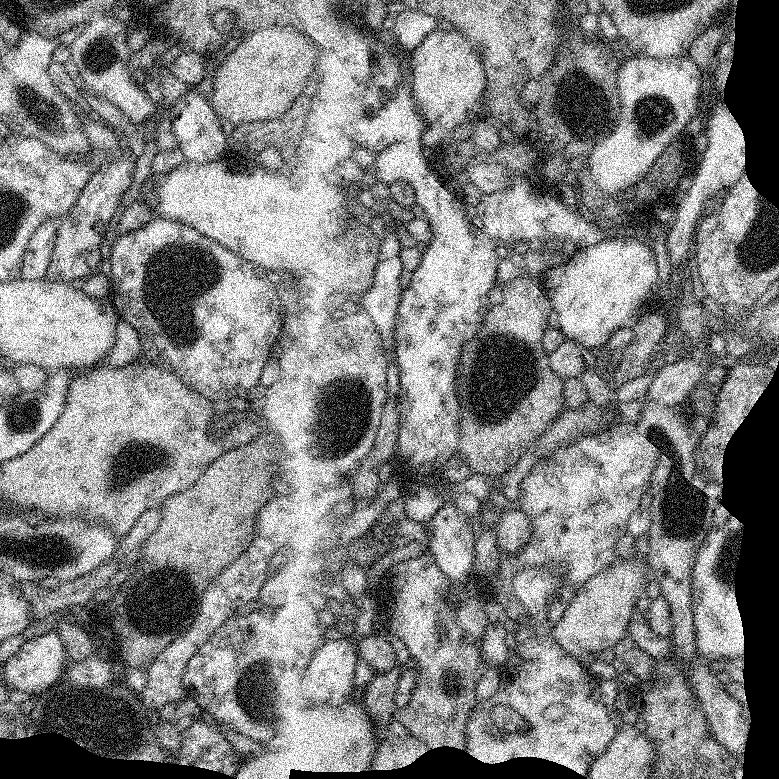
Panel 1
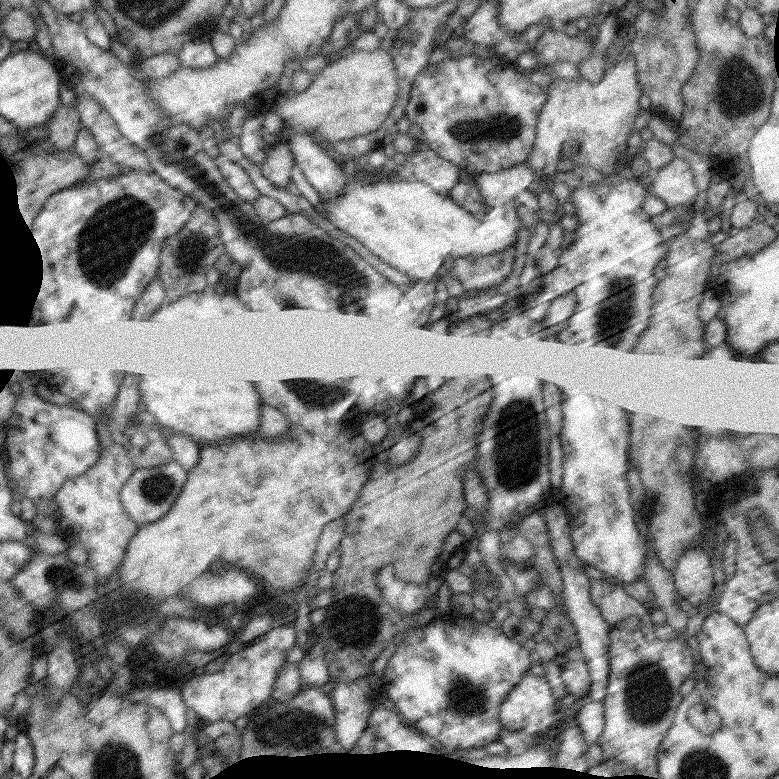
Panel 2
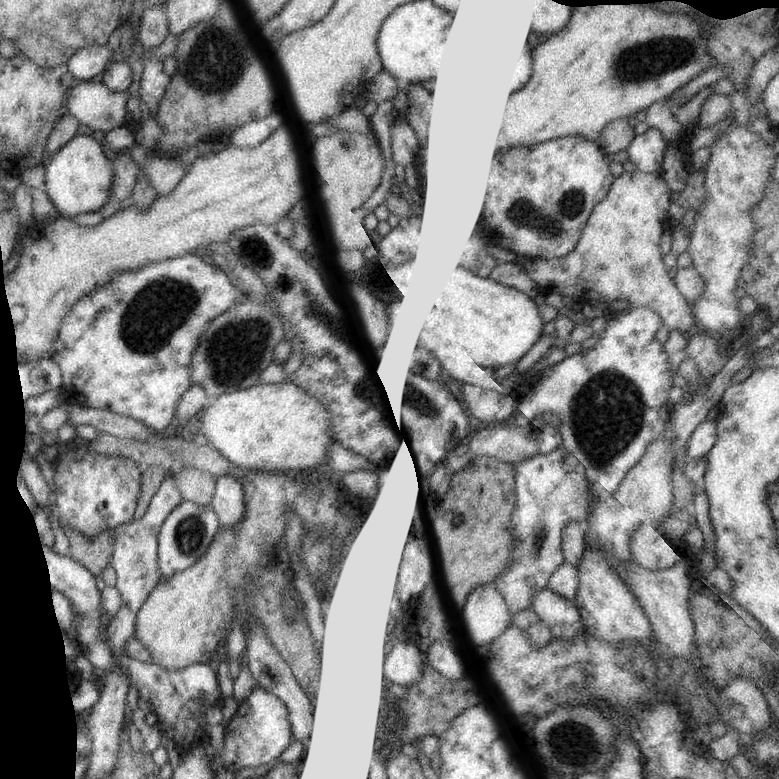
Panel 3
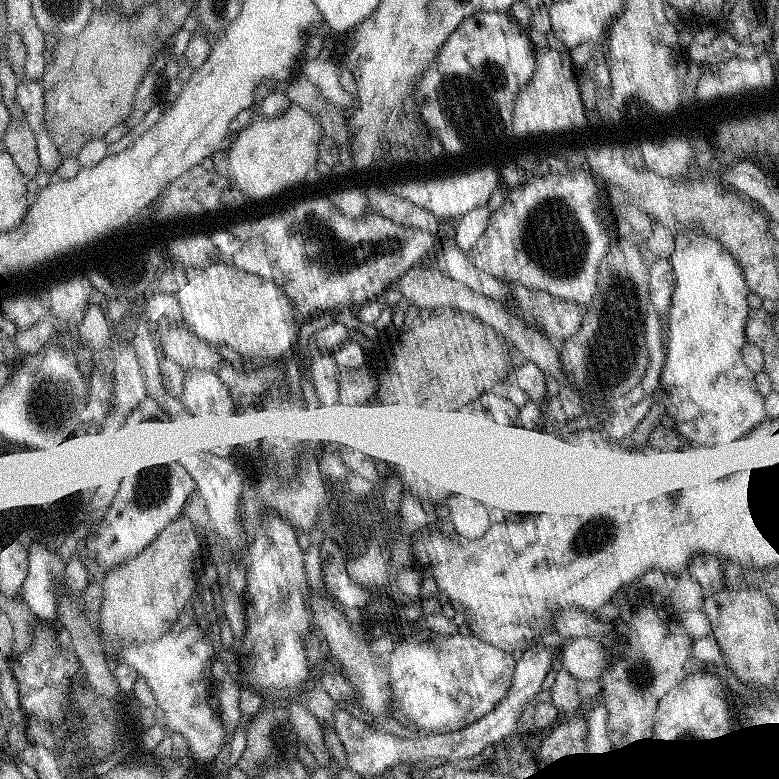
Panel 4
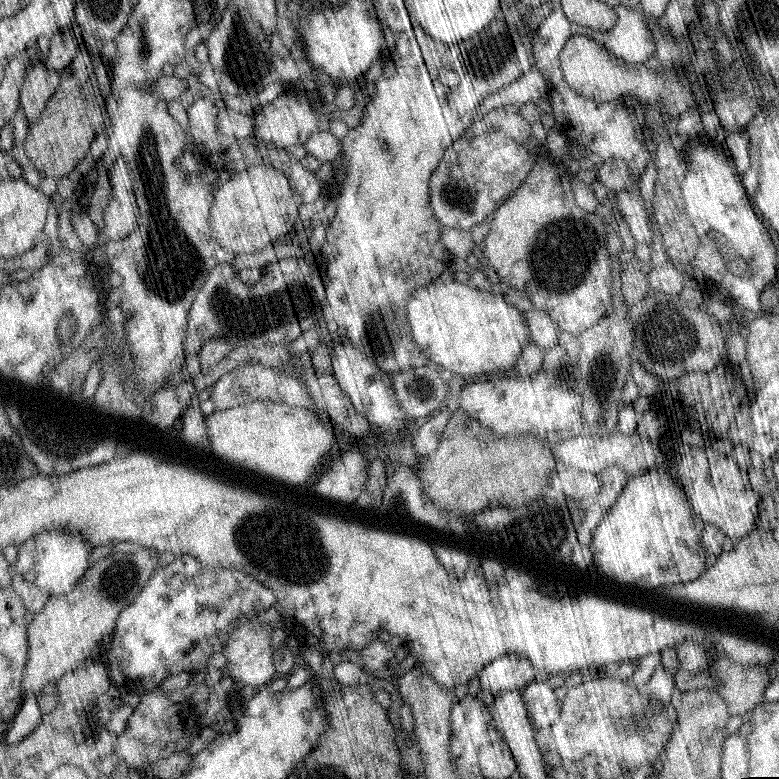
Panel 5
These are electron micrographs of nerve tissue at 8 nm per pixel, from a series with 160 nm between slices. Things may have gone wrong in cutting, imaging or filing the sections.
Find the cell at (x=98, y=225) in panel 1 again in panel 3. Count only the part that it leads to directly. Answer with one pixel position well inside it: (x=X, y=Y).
(x=233, y=353)

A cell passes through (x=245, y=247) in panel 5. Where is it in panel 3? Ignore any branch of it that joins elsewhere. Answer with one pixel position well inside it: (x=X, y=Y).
(x=343, y=170)

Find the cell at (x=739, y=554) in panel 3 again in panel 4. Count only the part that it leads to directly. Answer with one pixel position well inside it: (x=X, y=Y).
(x=712, y=397)

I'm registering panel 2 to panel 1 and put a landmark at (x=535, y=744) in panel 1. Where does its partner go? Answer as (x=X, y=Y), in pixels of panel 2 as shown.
(x=733, y=741)

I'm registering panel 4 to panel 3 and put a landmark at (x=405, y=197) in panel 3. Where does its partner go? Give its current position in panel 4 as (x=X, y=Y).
(x=358, y=144)

